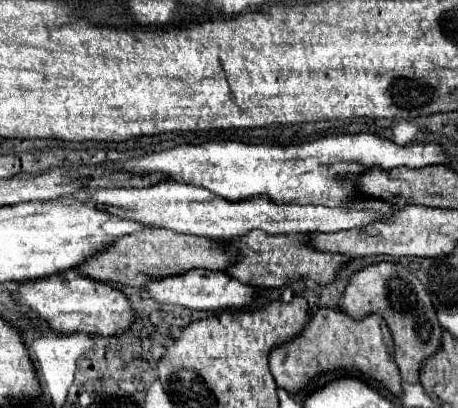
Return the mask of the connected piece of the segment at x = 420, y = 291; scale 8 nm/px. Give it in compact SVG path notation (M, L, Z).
M399 263L369 265L351 275L343 295L343 305L347 315L353 319L361 319L369 313L381 315L385 319L393 335L395 361L401 369L401 377L407 383L417 383L423 361L441 349L441 325L423 283Z

